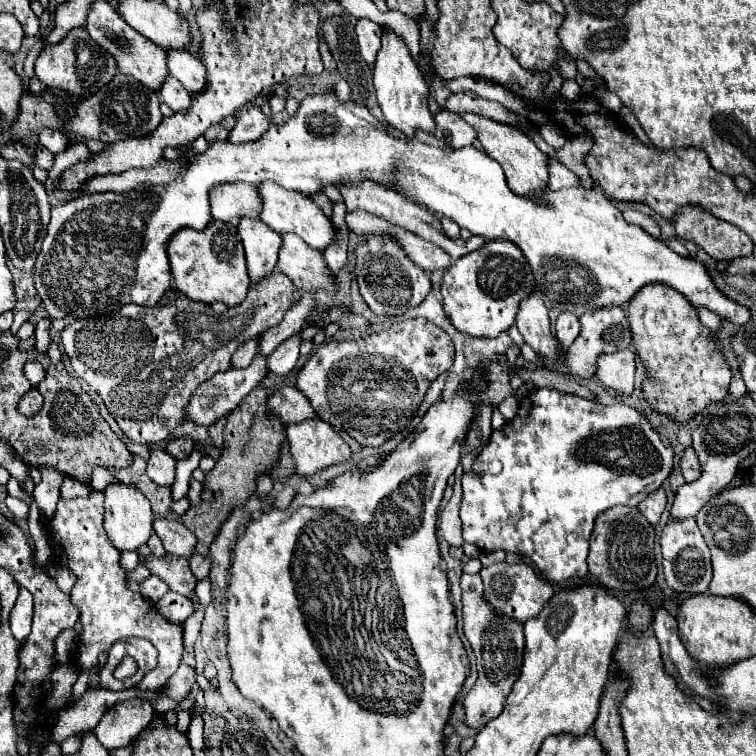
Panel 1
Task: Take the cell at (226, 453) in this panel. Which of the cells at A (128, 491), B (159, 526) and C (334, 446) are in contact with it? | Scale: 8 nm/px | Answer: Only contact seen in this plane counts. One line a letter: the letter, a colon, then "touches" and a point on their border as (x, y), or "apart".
A: apart
B: touches (193, 534)
C: touches (284, 433)

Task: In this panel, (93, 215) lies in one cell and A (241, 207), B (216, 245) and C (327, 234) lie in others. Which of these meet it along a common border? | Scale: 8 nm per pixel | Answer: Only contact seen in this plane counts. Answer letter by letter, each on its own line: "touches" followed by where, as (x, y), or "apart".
A: touches (223, 183)
B: touches (168, 242)
C: touches (284, 187)

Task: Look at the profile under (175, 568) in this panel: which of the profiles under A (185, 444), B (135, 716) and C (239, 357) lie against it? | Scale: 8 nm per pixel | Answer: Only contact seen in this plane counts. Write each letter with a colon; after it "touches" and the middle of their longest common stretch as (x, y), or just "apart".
A: apart
B: apart
C: apart

